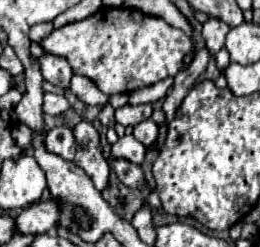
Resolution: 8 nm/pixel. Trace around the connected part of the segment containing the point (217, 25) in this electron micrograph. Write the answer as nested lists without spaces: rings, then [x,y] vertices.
[[[210,18],[208,22],[204,22],[202,36],[206,40],[206,48],[212,54],[216,54],[220,48],[224,48],[228,30],[230,30],[230,26],[226,26],[226,22],[218,22],[218,18]]]

